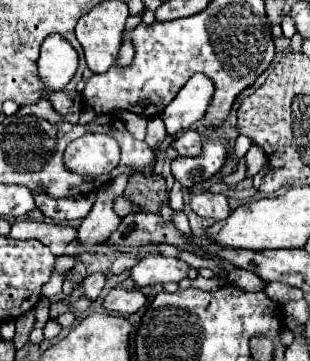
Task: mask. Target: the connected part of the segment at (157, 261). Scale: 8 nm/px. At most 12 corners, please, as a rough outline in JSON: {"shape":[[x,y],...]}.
{"shape":[[147,255],[131,269],[137,287],[193,279],[185,261]]}

